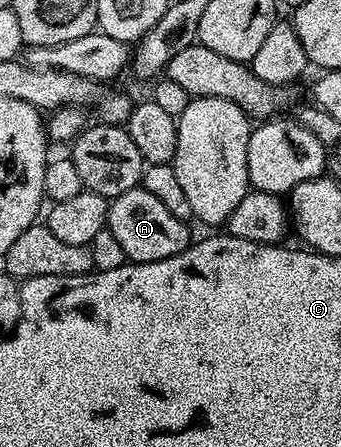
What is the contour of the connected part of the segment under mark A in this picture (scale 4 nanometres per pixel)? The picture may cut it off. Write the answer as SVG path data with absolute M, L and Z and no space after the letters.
M135 187L122 193L108 204L108 225L106 230L114 233L118 245L122 245L125 260L133 263L153 263L166 257L182 253L193 242L194 235L188 232L189 224L174 217L143 187Z

